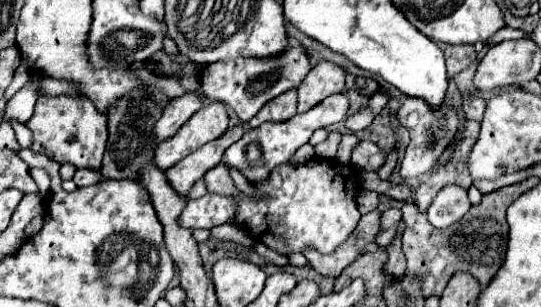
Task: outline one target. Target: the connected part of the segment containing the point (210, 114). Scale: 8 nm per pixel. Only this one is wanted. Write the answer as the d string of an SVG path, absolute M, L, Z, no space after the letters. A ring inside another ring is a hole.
M211 101L205 103L169 141L163 141L157 151L153 161L161 171L173 167L181 159L185 159L189 153L199 149L201 145L219 139L227 131L229 117L225 113L223 103Z

